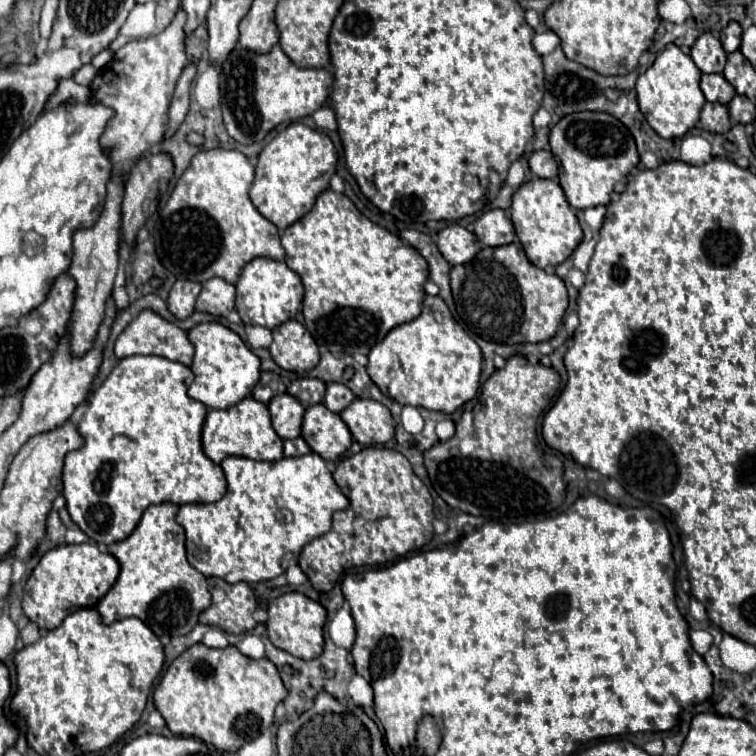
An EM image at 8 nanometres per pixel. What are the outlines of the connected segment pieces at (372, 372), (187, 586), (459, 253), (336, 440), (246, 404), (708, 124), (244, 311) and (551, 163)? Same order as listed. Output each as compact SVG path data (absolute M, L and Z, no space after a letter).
M427 295L422 312L416 319L394 327L380 343L376 343L368 355L368 375L378 385L378 389L392 397L392 401L400 405L422 407L440 413L454 413L466 401L470 401L480 387L480 371L482 371L482 353L474 339L470 339L467 330L448 311L445 302L437 296Z
M150 505L138 527L120 543L108 545L108 553L120 563L120 575L104 599L96 605L102 623L110 625L126 617L138 617L156 637L180 637L194 629L198 615L210 605L206 577L198 573L186 559L184 531L176 523L178 505Z
M454 223L438 233L438 249L450 265L462 265L472 261L472 257L480 251L480 241L474 233Z
M318 403L304 413L302 439L326 461L340 459L352 445L352 435L338 413L326 409Z
M252 397L242 399L230 409L212 409L204 421L202 429L202 447L208 459L220 463L222 459L236 455L248 457L254 461L278 461L282 459L282 439L272 429L268 407Z
M706 102L700 115L700 127L710 133L728 133L732 127L728 117L728 107L717 102Z
M256 257L244 265L236 283L236 311L244 325L262 325L266 329L274 329L296 315L302 305L302 295L304 287L300 277L288 269L284 261Z
M540 149L540 151L534 151L528 159L528 165L530 165L530 171L538 177L544 177L544 179L552 179L558 175L558 165L552 157L552 153L548 149Z

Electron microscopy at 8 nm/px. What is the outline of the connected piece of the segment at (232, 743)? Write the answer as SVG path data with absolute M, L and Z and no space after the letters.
M202 643L188 647L172 661L154 691L154 705L174 735L212 743L220 751L238 751L274 723L274 707L288 695L268 659L244 657L234 645L210 649Z

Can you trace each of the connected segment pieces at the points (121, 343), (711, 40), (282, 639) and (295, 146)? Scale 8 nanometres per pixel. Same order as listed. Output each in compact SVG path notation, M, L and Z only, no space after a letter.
M144 309L116 339L114 343L114 355L118 359L130 357L130 355L158 355L158 357L166 357L170 361L178 361L182 365L190 365L192 357L194 357L194 347L188 341L188 335L176 327L170 321L164 321L160 315L156 315L150 309Z
M704 33L696 39L690 57L702 73L722 73L726 63L726 53L718 37L714 37L712 33Z
M284 593L278 599L274 599L268 605L268 621L266 621L266 631L278 649L300 657L300 659L314 659L322 653L324 647L324 637L322 637L322 627L326 623L326 609L318 603L308 599L302 593Z
M292 123L280 131L258 155L250 201L270 223L274 223L278 229L286 229L312 209L318 193L328 189L330 177L336 171L336 161L336 151L328 135L310 129L308 125Z

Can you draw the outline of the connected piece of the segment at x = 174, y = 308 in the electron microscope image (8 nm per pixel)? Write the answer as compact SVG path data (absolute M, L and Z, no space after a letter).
M178 279L168 295L168 309L176 319L186 319L194 311L194 303L198 299L200 285L194 281Z

